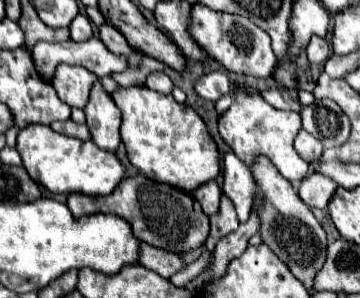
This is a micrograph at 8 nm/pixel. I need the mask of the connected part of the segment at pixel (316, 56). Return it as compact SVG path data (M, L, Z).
M311 38L307 46L309 64L323 64L329 58L329 44L323 38Z

